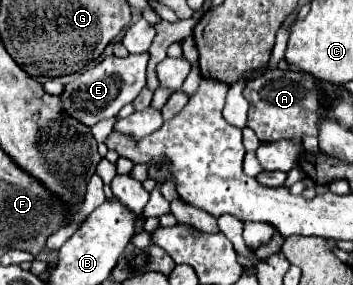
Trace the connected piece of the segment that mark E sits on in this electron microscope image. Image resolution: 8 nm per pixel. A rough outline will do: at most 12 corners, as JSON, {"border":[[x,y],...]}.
{"border":[[110,55],[62,91],[62,109],[92,127],[146,85],[150,55]]}

